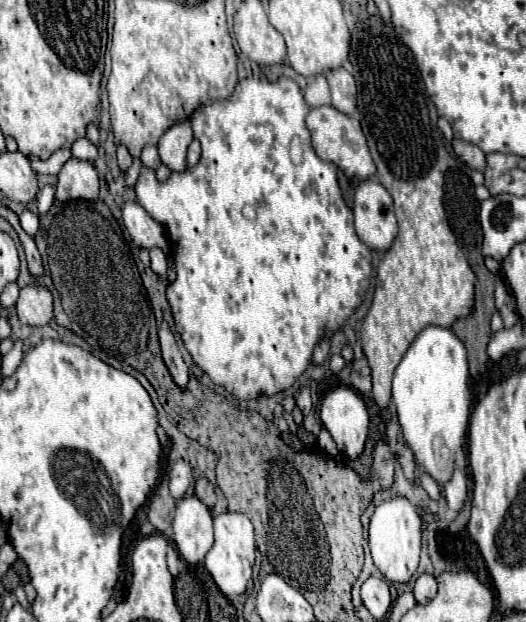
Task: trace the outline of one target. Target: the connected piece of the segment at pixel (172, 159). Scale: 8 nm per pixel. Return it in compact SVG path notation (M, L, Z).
M189 121L175 123L161 139L159 139L159 155L161 161L171 171L185 171L187 169L187 149L193 141L193 131Z

